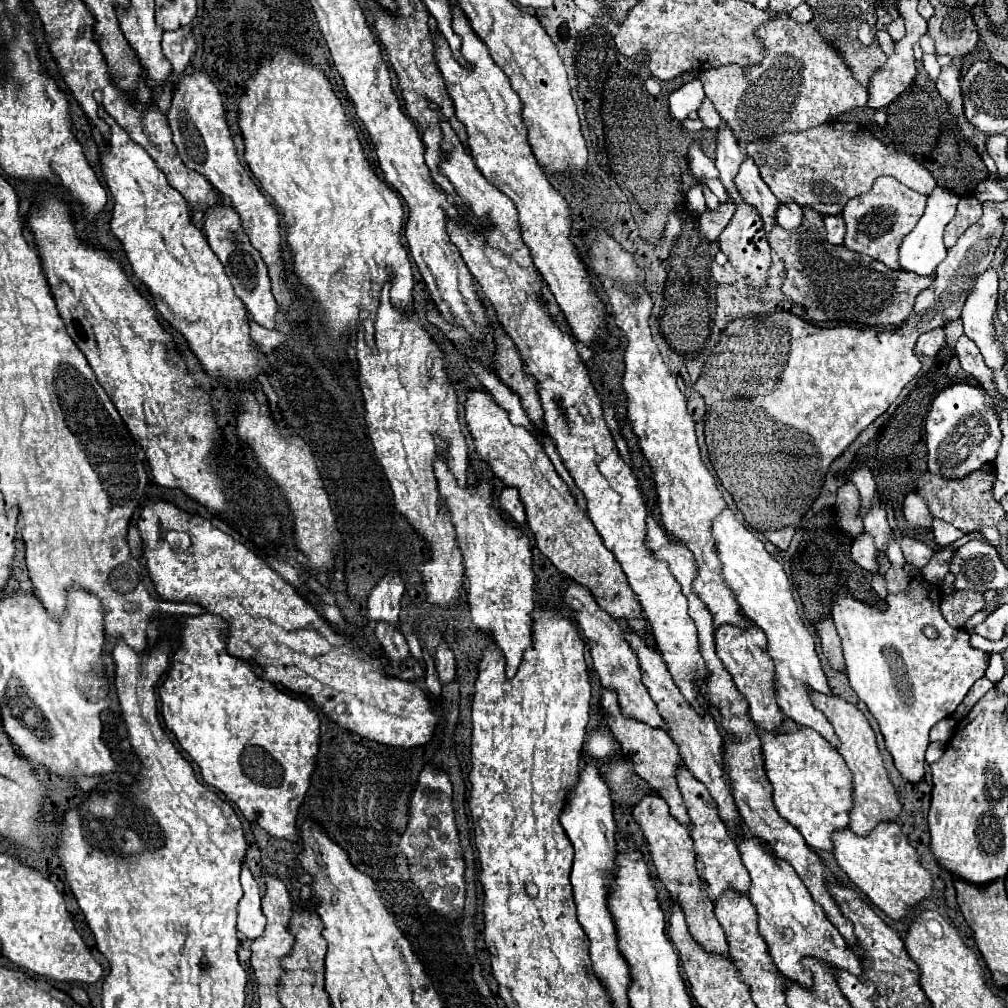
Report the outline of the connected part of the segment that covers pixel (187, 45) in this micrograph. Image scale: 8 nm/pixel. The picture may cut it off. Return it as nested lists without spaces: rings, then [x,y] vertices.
[[[181,27],[177,31],[167,31],[163,33],[163,55],[165,59],[171,63],[173,73],[181,75],[185,71],[185,67],[191,61],[191,55],[195,51],[195,39],[191,35],[191,27]]]

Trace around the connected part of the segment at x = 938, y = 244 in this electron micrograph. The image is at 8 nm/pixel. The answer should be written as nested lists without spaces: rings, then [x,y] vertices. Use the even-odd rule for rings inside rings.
[[[941,187],[941,201],[945,201],[945,207],[941,207],[941,221],[919,221],[915,229],[903,237],[899,245],[899,263],[903,269],[915,271],[917,275],[931,275],[945,259],[943,229],[955,215],[959,197]]]

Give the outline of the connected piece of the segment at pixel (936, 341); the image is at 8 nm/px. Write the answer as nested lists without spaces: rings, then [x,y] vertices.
[[[931,329],[927,333],[923,333],[917,339],[917,353],[921,355],[929,355],[935,357],[939,353],[939,349],[945,345],[945,331],[943,329]]]

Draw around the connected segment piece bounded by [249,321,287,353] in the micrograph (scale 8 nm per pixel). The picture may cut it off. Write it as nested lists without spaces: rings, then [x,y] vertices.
[[[249,321],[249,327],[251,327],[251,339],[259,345],[259,349],[263,353],[271,353],[275,351],[277,347],[281,347],[287,339],[283,335],[279,335],[277,331],[271,331],[271,329],[265,329],[261,325],[257,325],[255,321]]]

